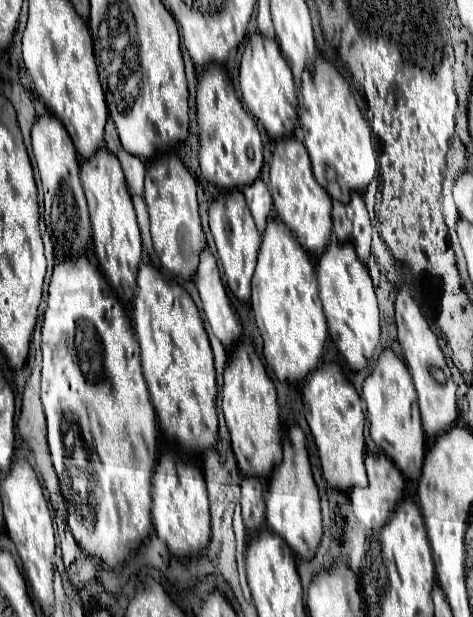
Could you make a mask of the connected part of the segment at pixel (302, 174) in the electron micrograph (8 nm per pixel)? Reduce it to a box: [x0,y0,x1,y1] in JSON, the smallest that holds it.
[270,137,332,255]

